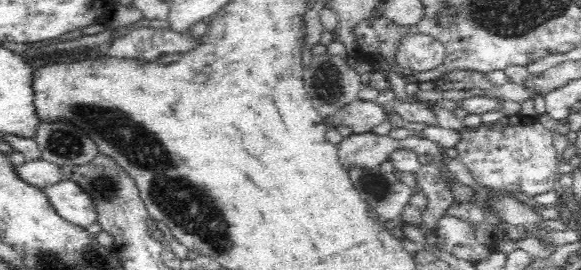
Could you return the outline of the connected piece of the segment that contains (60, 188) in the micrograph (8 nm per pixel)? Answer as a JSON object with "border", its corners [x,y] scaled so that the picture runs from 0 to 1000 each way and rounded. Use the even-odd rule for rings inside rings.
{"border":[[[108,667],[74,707],[84,722],[88,763],[100,796],[117,826],[145,844],[167,826],[169,770],[162,730],[127,667]]]}

